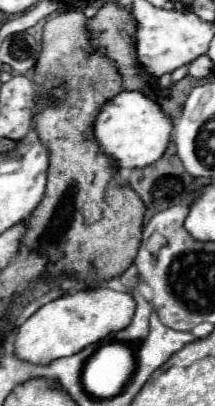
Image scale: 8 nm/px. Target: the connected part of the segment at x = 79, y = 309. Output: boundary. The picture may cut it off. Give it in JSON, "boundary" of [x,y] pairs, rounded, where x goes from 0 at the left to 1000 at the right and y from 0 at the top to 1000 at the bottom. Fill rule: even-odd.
{"boundary":[[[400,709],[400,714],[372,714],[372,719],[316,719],[223,749],[205,749],[195,759],[177,759],[102,803],[93,803],[93,818],[74,828],[74,877],[102,882],[102,887],[130,887],[130,892],[158,892],[158,897],[223,897],[260,882],[288,882],[288,877],[335,877],[353,867],[372,867],[381,857],[419,852],[419,847],[447,847],[465,842],[474,833],[493,833],[502,823],[521,818],[549,818],[567,808],[586,808],[614,783],[623,783],[623,768],[633,768],[633,744],[623,744],[623,729],[586,714],[549,719],[549,714],[521,714],[521,709]]]}

